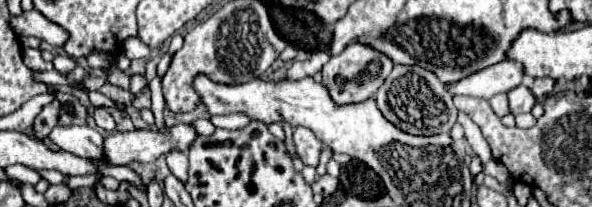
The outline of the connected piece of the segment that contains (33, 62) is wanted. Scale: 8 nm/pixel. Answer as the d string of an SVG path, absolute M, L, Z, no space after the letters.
M25 48L23 50L23 60L25 60L25 66L35 70L35 72L41 72L41 70L49 70L51 68L51 62L45 62L39 54L39 50L33 50L33 48Z

